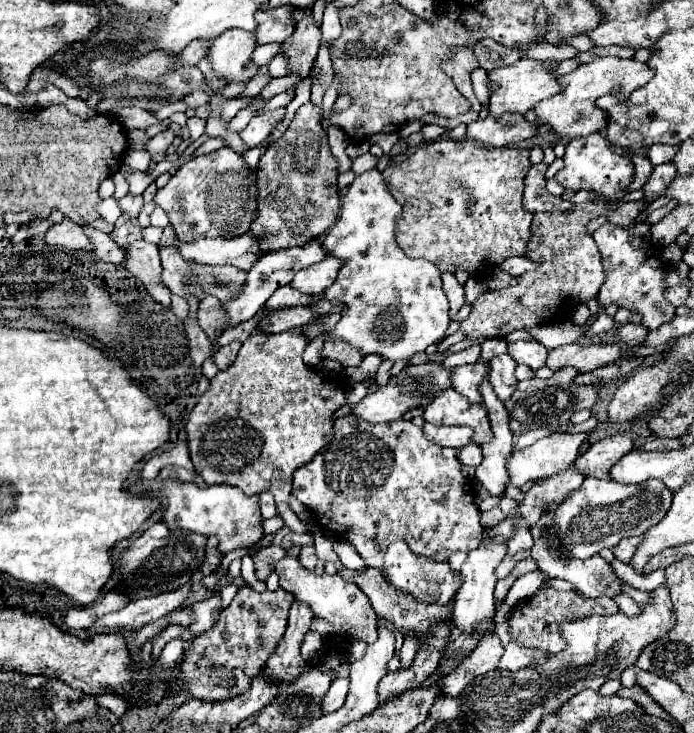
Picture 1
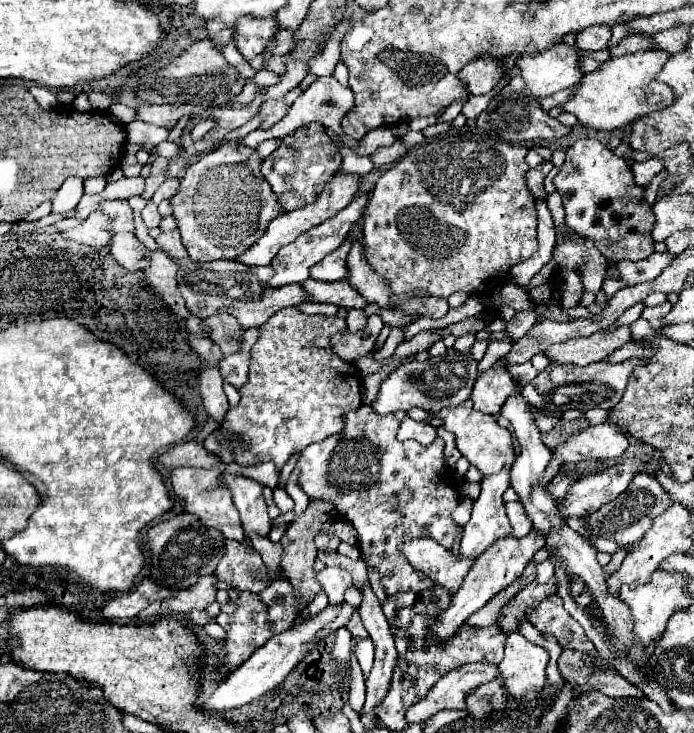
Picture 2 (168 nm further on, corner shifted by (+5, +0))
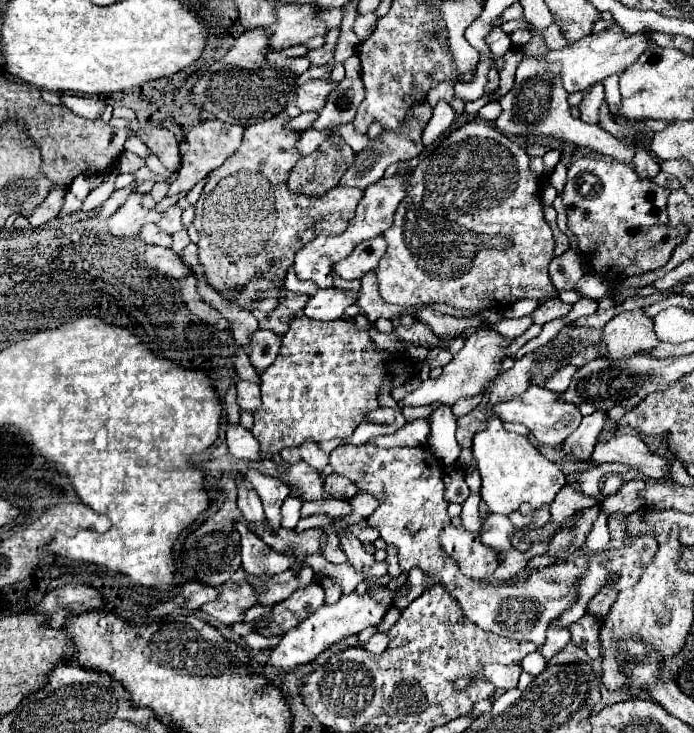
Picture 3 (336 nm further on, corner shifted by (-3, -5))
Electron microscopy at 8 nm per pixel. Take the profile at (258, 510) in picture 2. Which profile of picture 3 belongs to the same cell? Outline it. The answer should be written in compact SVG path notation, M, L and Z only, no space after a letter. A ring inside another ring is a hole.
M247 471L247 473L243 473L243 477L251 483L251 489L261 497L265 517L267 517L271 529L279 529L281 527L279 509L281 509L283 499L289 495L289 487L285 483L281 483L279 479L267 477L259 471Z

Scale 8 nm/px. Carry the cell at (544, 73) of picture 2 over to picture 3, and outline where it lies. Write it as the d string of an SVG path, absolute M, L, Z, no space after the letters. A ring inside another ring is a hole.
M613 25L613 29L605 29L599 35L587 35L563 49L557 51L549 51L545 61L547 63L561 63L561 81L563 87L569 93L575 91L583 91L599 81L603 81L605 77L613 75L613 73L621 73L623 69L627 69L647 47L651 47L653 43L649 41L649 33L635 33L635 35L627 35L623 33L621 27Z

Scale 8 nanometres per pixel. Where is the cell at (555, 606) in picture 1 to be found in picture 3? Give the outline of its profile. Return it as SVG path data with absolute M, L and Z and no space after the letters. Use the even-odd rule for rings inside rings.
M583 615L579 621L571 623L569 627L571 643L585 649L591 659L601 657L601 641L599 641L599 625L593 615Z

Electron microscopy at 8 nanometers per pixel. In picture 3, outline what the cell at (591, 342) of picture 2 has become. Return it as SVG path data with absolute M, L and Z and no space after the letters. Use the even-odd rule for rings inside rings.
M635 309L633 313L619 313L603 327L601 347L605 349L605 359L625 359L637 351L653 349L653 345L657 345L653 321L643 315L641 309Z

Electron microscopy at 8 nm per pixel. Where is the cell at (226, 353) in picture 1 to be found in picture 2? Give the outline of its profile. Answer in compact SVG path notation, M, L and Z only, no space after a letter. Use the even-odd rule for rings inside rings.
M249 328L245 332L245 342L241 346L241 350L237 354L231 354L231 356L225 356L221 360L221 376L227 384L235 386L237 390L241 390L241 386L247 384L247 374L249 374L249 352L251 352L251 346L255 344L257 336L261 336L259 328Z

